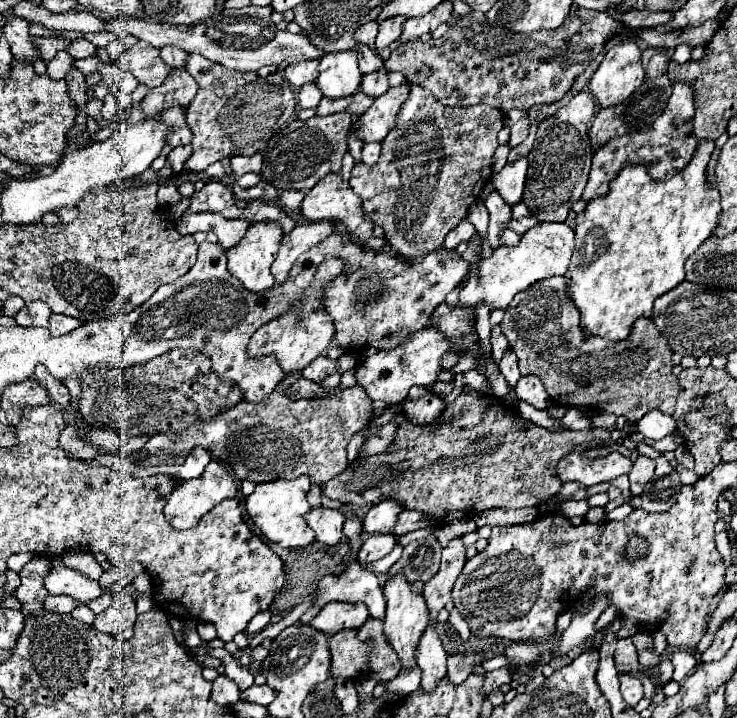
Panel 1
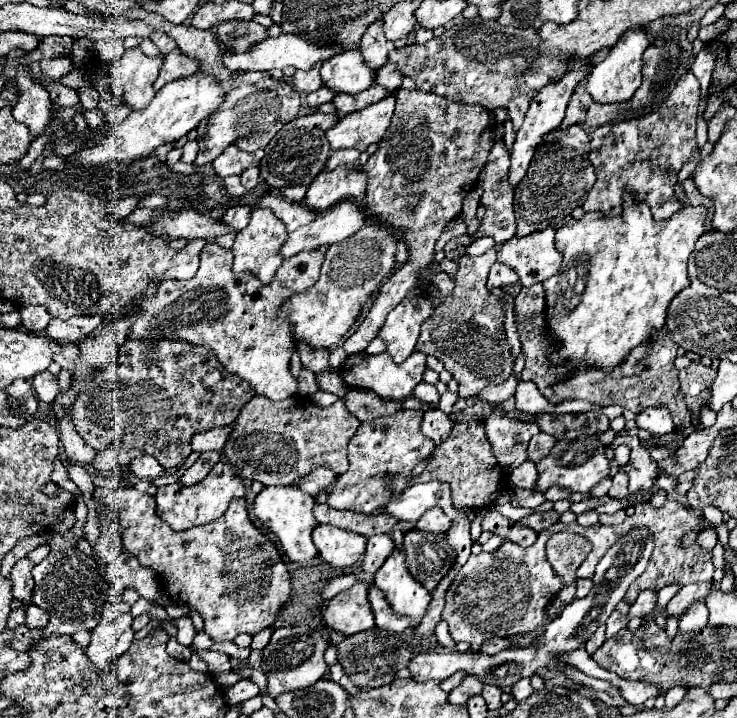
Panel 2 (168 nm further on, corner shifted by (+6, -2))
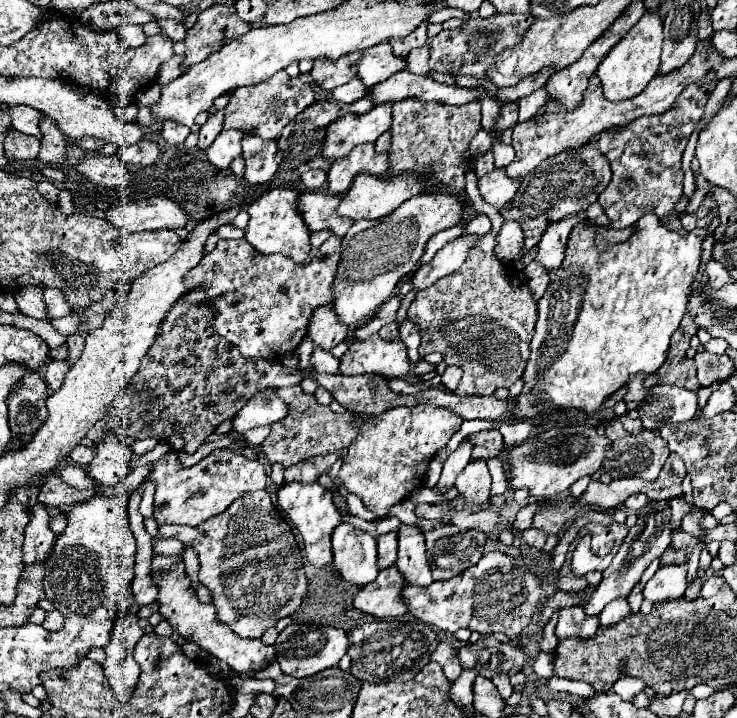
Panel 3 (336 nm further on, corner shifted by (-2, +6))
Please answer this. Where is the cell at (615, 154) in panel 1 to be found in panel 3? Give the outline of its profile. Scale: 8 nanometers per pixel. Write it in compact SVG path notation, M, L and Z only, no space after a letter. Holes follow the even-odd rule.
M708 72L708 76L704 76L702 84L690 84L678 98L676 104L664 112L664 116L644 116L640 120L634 120L632 124L628 124L628 128L618 128L612 132L604 132L604 136L598 136L596 148L600 154L604 154L612 166L612 182L608 184L608 188L600 194L600 204L606 210L606 216L612 222L612 228L626 228L636 224L636 220L640 220L646 212L652 212L656 216L666 216L666 214L676 214L674 212L674 204L678 202L678 198L682 196L682 180L684 180L684 172L682 172L682 154L686 148L686 142L690 138L690 134L694 132L696 122L702 118L704 114L704 106L710 98L710 94L714 92L718 78L714 72Z

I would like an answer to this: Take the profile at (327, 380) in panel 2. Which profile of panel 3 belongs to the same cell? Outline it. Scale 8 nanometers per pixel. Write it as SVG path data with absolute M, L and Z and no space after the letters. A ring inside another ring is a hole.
M314 346L310 364L318 372L326 372L326 374L336 374L338 372L338 360L330 352L326 352L324 348L320 348L320 346Z

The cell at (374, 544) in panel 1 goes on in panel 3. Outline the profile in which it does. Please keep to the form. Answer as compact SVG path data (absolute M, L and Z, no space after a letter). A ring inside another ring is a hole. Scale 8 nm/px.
M388 532L378 538L378 568L390 568L396 562L396 552L398 552L398 534Z

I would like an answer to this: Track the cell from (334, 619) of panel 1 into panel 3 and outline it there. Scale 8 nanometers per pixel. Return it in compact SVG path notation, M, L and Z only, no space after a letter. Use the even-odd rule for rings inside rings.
M390 566L378 574L378 578L354 596L354 608L376 618L396 618L408 612L404 600L400 600L400 588L404 588L404 576L396 566Z

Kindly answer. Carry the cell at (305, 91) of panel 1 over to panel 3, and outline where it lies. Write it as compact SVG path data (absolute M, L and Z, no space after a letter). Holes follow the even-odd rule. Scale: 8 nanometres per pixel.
M352 78L348 84L344 84L340 88L334 88L332 96L334 96L334 100L340 100L342 104L352 104L352 102L362 100L364 96L368 96L368 92L370 92L370 88L360 84L358 78Z

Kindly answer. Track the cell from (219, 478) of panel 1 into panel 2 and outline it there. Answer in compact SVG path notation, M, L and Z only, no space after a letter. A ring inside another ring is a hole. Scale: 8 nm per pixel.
M218 462L208 476L194 484L194 486L180 486L180 484L170 484L170 486L160 486L156 494L156 514L172 526L172 530L188 530L200 524L208 524L222 516L230 504L232 498L244 496L246 488L242 480L234 474L234 470L228 464Z

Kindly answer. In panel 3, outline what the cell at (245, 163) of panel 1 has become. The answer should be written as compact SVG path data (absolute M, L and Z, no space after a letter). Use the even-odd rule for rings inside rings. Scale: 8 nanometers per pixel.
M240 130L220 132L218 138L206 150L208 160L216 168L228 168L232 158L240 156L240 140L242 140L242 132Z

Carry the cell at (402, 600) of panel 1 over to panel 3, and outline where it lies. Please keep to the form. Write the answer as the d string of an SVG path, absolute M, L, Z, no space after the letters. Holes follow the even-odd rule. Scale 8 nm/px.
M400 524L396 568L406 578L406 584L430 586L434 582L432 570L430 570L430 564L428 564L428 558L426 558L424 534L418 526Z

